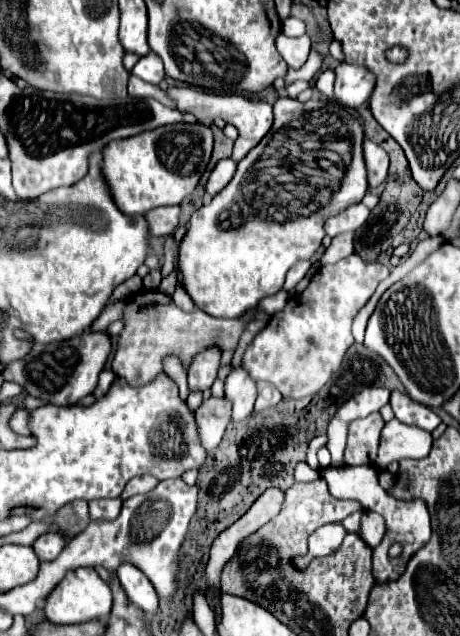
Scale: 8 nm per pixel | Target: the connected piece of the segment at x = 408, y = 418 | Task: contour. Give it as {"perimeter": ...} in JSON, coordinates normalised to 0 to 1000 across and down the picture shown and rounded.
{"perimeter":[[[872,615],[850,618],[850,640],[854,640],[859,656],[880,668],[898,668],[898,671],[911,671],[924,678],[941,678],[959,665],[954,653],[941,643],[915,640],[911,634],[893,631]]]}

